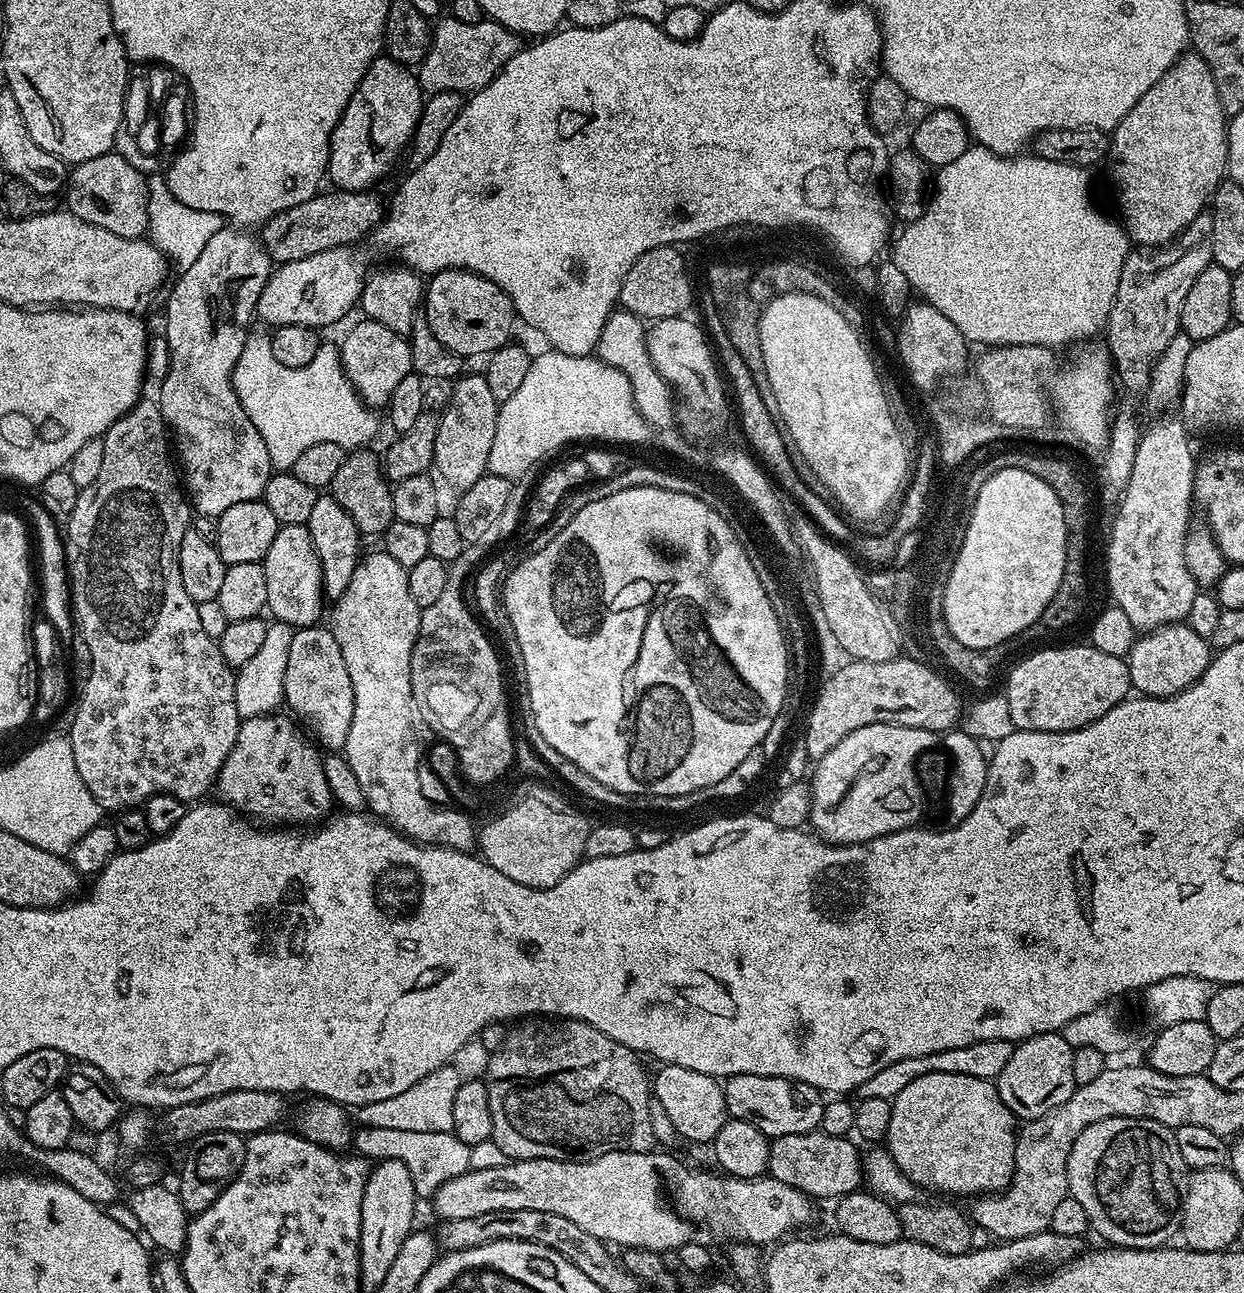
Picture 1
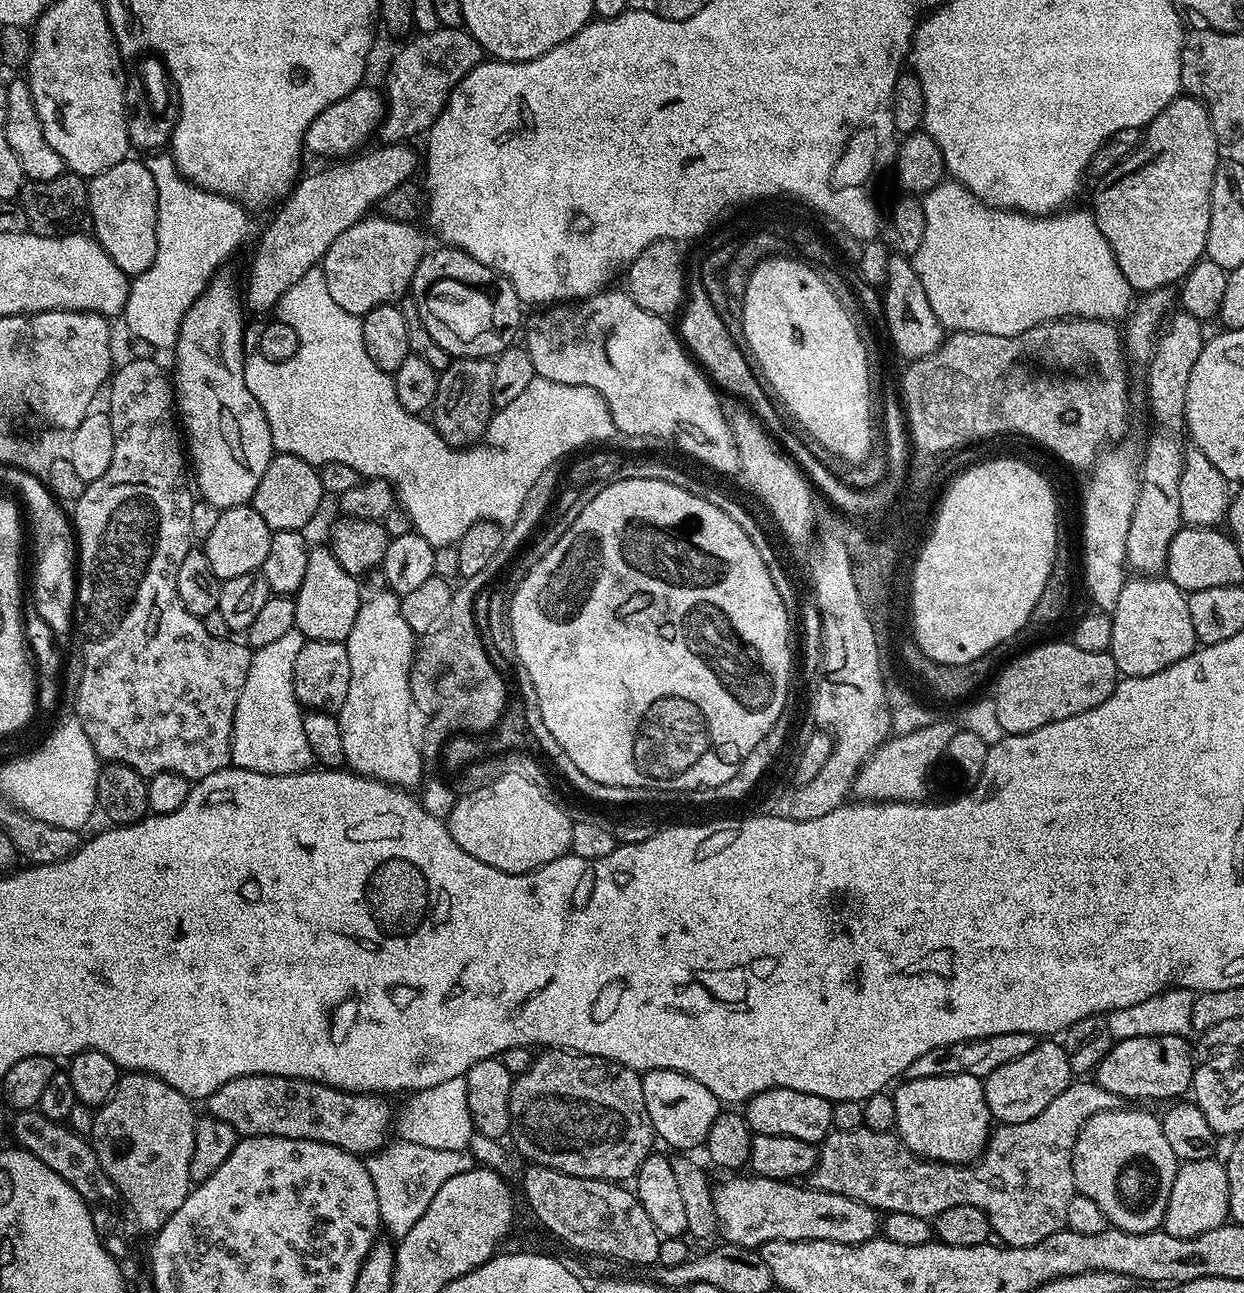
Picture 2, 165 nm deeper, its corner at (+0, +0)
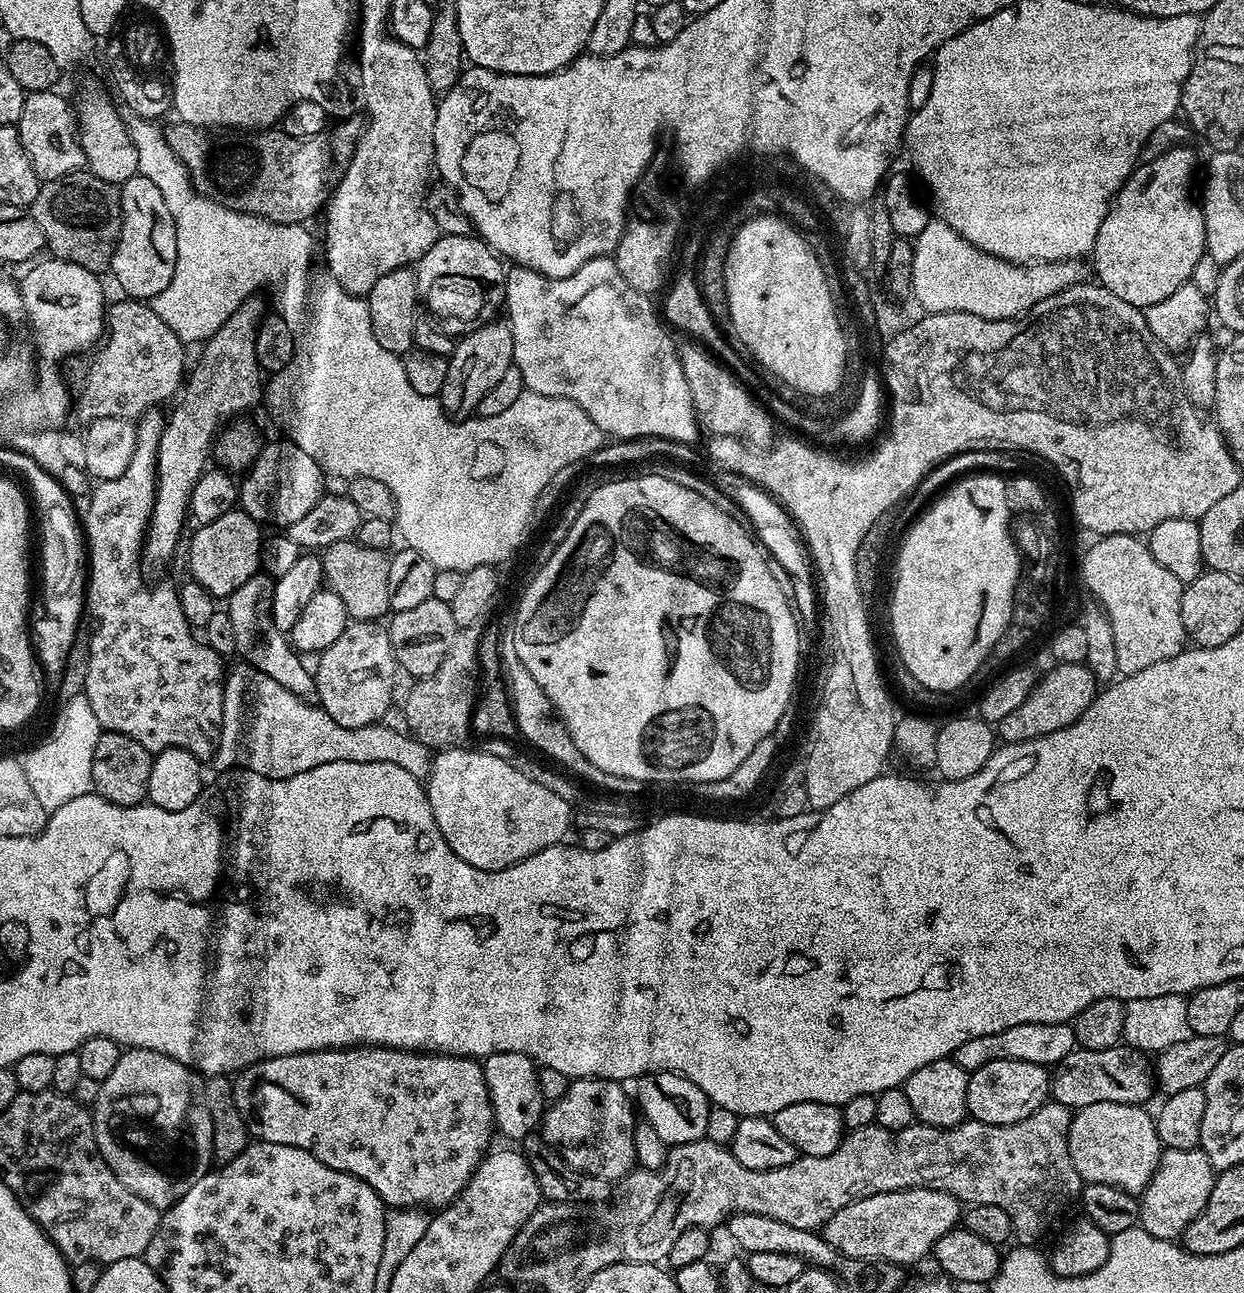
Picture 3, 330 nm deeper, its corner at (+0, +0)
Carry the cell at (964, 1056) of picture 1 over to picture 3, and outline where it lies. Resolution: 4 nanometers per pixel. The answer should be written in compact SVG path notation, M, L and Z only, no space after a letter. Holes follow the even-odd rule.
M1030 1022L1022 1026L1010 1026L1006 1030L998 1030L998 1034L982 1034L982 1038L970 1038L958 1046L954 1059L969 1074L986 1066L986 1062L999 1060L1017 1060L1018 1062L1034 1062L1045 1066L1055 1066L1066 1058L1066 1054L1076 1051L1078 1045L1071 1023L1039 1024Z

